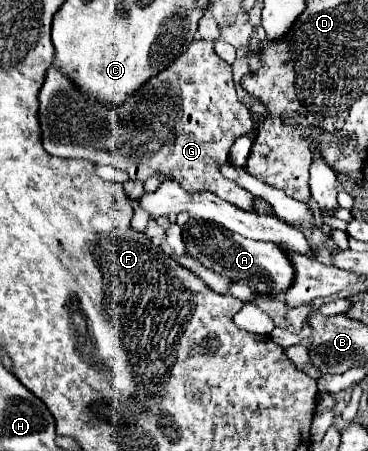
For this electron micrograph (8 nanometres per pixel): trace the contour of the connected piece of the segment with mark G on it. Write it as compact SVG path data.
M193 41L189 45L189 49L185 53L181 53L167 69L163 69L161 73L157 73L155 77L151 77L147 83L143 83L141 89L135 91L133 97L129 97L125 103L119 103L119 105L103 105L101 101L95 101L91 97L87 97L85 93L79 91L79 87L69 79L65 77L59 67L49 67L47 69L47 77L45 77L45 83L41 87L41 93L39 93L39 119L41 119L41 131L43 131L43 145L47 149L49 155L55 155L55 157L61 157L61 159L89 159L93 161L95 165L113 165L125 173L129 173L131 179L149 179L151 175L163 175L165 179L169 181L177 181L185 191L193 193L193 191L211 191L215 193L217 197L233 203L235 207L243 209L243 211L255 211L255 199L249 191L245 191L241 185L237 185L235 181L223 177L221 173L221 165L229 161L229 149L233 145L233 141L245 133L251 133L253 129L253 121L251 121L251 115L249 115L249 109L237 99L237 93L235 93L235 85L233 85L233 77L231 77L231 65L227 65L225 61L221 61L217 57L217 53L213 51L213 43L211 41Z

